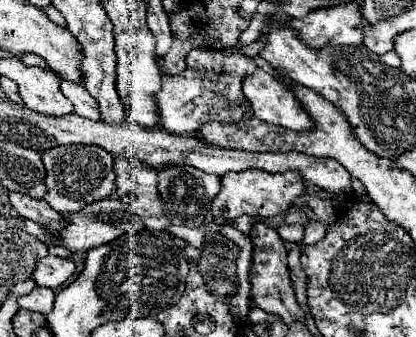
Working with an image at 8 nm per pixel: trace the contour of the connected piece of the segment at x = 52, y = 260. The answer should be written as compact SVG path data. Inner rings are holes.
M45 256L41 262L37 262L33 270L33 280L37 286L47 288L59 288L69 280L69 276L75 272L75 264L69 258L59 256Z

